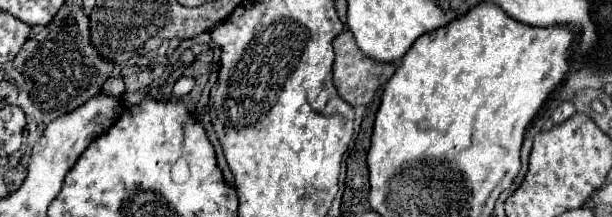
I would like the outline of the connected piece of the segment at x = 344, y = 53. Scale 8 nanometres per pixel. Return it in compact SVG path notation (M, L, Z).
M342 31L336 39L334 39L334 85L340 93L340 97L344 101L348 101L350 105L368 105L372 101L372 97L376 95L378 87L384 85L396 69L396 63L376 63L376 61L362 61L364 55L360 55L360 49L356 47L352 33L350 31Z

